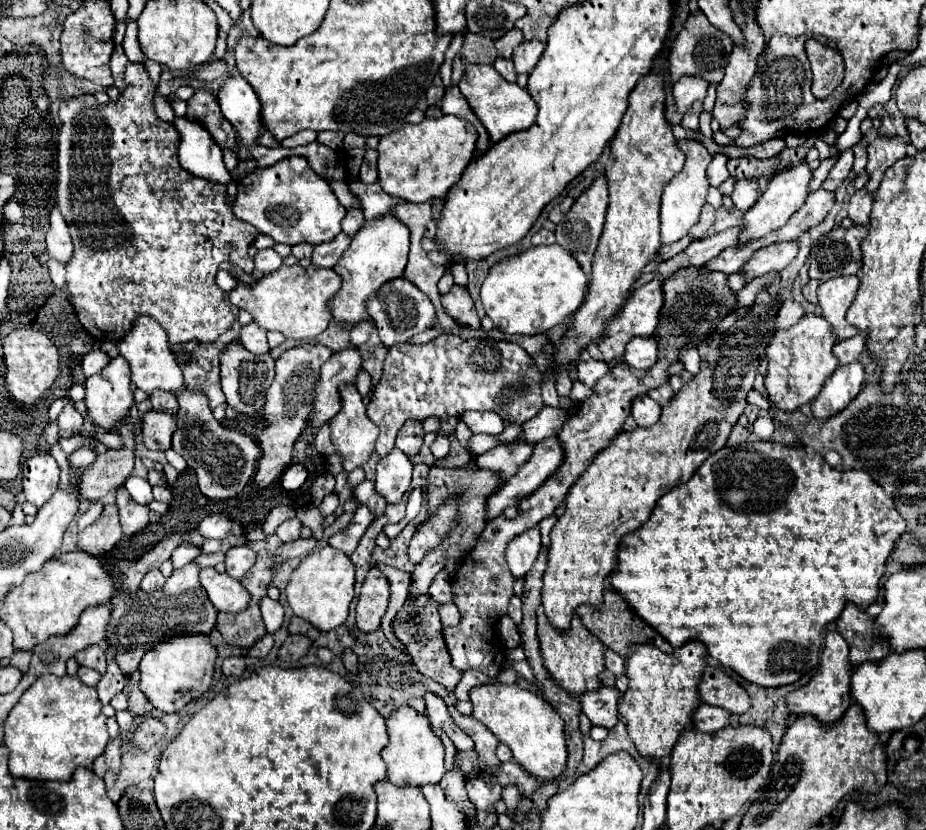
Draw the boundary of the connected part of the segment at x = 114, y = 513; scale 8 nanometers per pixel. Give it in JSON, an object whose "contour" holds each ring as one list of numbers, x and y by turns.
{"contour":[[114,504,104,506,100,518,86,526,82,534,78,534,78,548,90,552,94,556,102,556,112,550,122,538,122,526,118,520,118,508]]}

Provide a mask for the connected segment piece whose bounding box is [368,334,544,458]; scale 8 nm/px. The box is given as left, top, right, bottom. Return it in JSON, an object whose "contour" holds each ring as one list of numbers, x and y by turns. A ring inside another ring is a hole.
{"contour":[[442,334,438,338,434,338,428,344,398,344,396,348,390,348,384,360,384,374,380,384,374,390,374,398,368,404,368,418,380,428,380,436,376,440,376,452,380,458,384,458,392,448,394,448,394,438,398,434,398,430,402,428,402,424,406,420,418,420,424,422,426,418,446,418,446,416,454,416,458,418,460,412,464,410,494,410,494,402,490,398,494,398,496,394,502,392,502,388,506,384,518,384,518,382,526,382,528,390,522,396,514,396,516,400,512,400,508,406,504,406,502,410,496,410,502,418,506,418,508,422,526,422,530,418,534,418,542,404,540,398,540,372,534,366,534,360,524,352,524,348,520,348,514,342,506,342,506,340,492,340,492,338,470,338,470,340,462,340,460,336,452,336,452,334]]}

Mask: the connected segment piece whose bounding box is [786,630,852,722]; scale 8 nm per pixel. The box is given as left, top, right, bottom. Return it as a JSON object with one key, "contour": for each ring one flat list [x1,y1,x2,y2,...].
{"contour":[[828,630,826,642,824,642,824,652,822,652,822,666,820,666,818,674,810,680,810,684,806,684,800,690,786,696,788,710,792,714,818,716,818,720,822,720,822,722,838,720,848,710,848,706,852,704,850,676,852,676,852,666,850,666,850,660,848,660,848,644,840,636,840,632]]}

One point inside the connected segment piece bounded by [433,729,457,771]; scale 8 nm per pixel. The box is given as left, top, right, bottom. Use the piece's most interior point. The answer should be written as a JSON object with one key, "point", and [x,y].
{"point":[450,750]}

